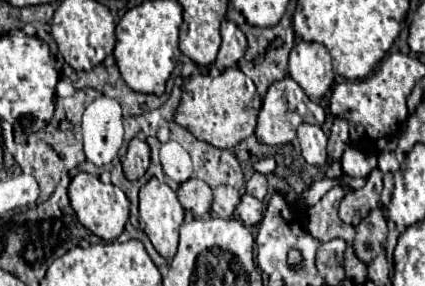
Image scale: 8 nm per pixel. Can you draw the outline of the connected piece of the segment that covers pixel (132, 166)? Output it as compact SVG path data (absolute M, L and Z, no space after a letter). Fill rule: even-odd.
M133 137L129 141L129 147L127 147L127 155L123 159L123 171L125 171L125 177L135 181L139 177L145 175L149 167L149 145L147 141L139 139L139 137Z

